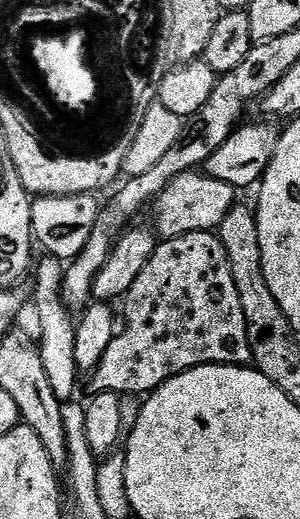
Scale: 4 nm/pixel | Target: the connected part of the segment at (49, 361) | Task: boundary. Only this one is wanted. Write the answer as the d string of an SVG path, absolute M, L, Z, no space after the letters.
M43 258L34 269L35 276L35 308L39 311L39 332L37 343L41 362L45 362L45 374L49 374L49 382L53 385L53 394L64 402L70 401L79 384L81 373L75 357L75 325L72 313L63 303L64 265L54 258Z

